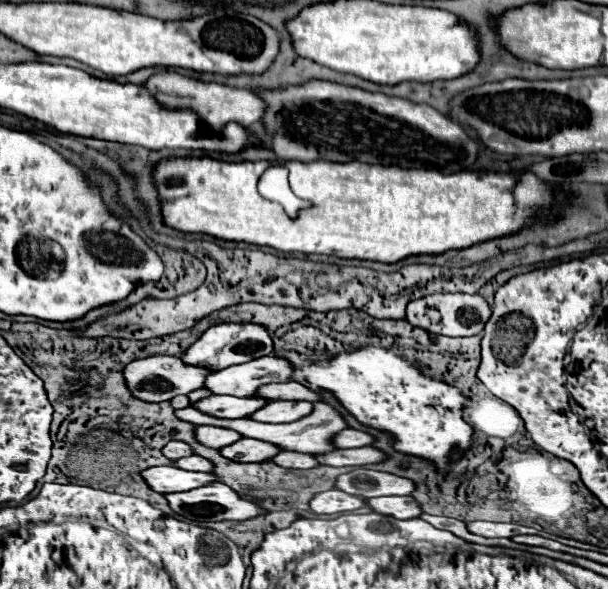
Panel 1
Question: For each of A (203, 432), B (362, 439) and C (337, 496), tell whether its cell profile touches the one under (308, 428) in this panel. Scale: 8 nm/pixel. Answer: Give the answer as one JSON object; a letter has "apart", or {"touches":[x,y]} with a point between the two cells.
{"A":{"touches":[221,426]},"B":{"touches":[336,436]},"C":"apart"}

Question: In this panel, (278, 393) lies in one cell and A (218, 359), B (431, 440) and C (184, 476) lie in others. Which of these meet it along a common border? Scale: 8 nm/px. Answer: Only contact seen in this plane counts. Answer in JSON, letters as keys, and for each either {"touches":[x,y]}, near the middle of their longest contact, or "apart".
{"A":"apart","B":{"touches":[313,388]},"C":"apart"}

